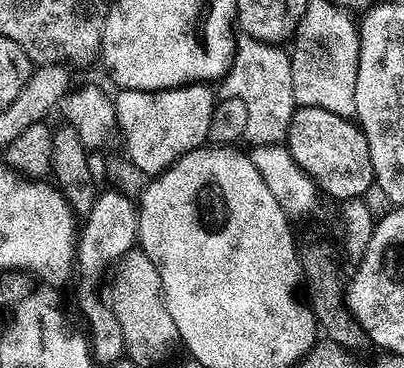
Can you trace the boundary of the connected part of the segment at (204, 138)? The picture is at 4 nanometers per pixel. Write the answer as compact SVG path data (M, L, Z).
M204 82L173 84L168 90L123 90L115 94L116 129L125 137L128 160L145 176L162 174L182 154L209 142L215 90Z

